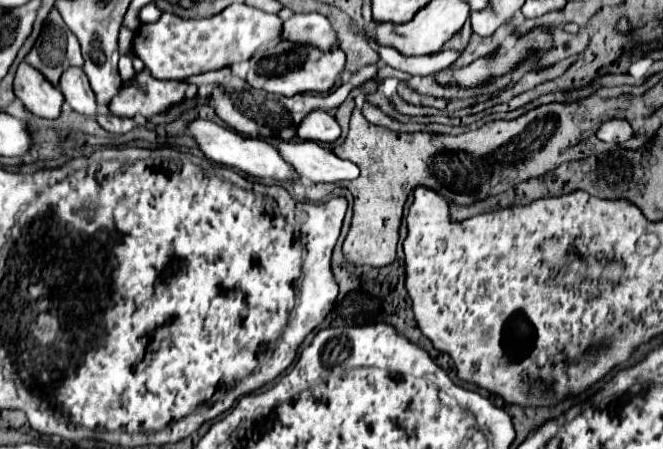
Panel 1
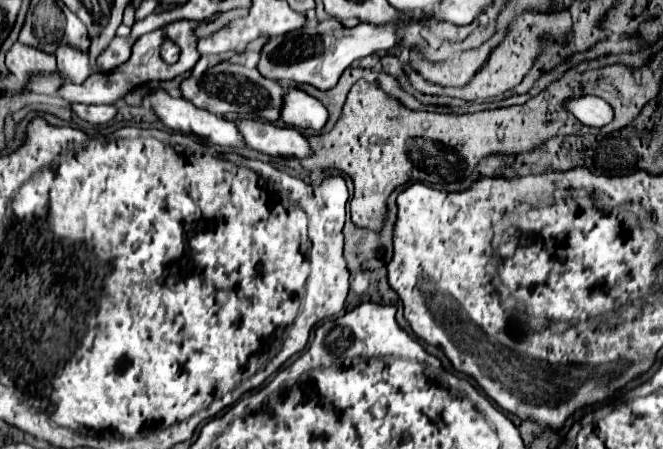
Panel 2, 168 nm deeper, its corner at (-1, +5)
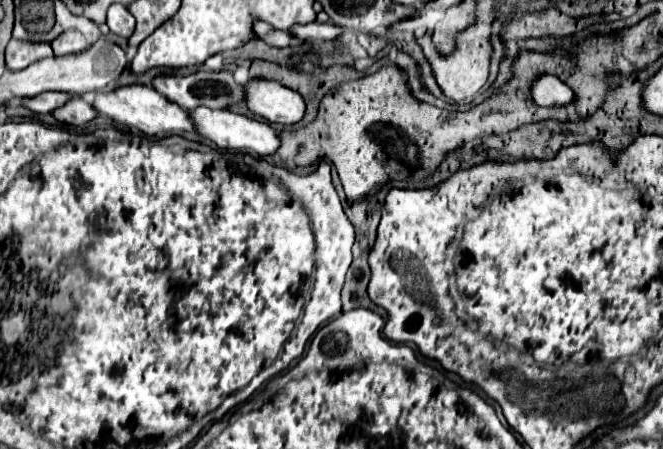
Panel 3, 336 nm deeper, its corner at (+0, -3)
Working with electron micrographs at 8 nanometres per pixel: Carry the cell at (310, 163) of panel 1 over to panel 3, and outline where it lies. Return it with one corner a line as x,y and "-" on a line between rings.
205,106
195,108
189,114
195,120
197,130
201,132
201,136
213,140
219,148
245,150
245,152
251,152
251,154
255,154
259,158
265,158
265,156
275,154
279,150
279,146
281,146
281,138
277,136
277,132
267,122
257,122
257,120
245,118
241,114
233,114
229,110
209,110

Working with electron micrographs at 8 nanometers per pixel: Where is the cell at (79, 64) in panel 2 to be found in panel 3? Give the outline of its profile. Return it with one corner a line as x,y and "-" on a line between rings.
67,30
57,40
53,40
51,46
53,46
55,56
71,56
71,54
77,54
77,52
85,52
85,48
89,48
91,44
79,32

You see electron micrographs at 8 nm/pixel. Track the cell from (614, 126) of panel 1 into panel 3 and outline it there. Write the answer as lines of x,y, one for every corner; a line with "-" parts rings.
555,76
539,78
537,86
533,86
533,98
539,106
569,106
575,102
575,94
569,86

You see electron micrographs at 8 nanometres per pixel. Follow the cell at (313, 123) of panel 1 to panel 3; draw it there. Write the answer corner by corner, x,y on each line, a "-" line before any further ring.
251,80
245,84
247,106
273,124
297,124
305,116
305,100
295,90
271,80

